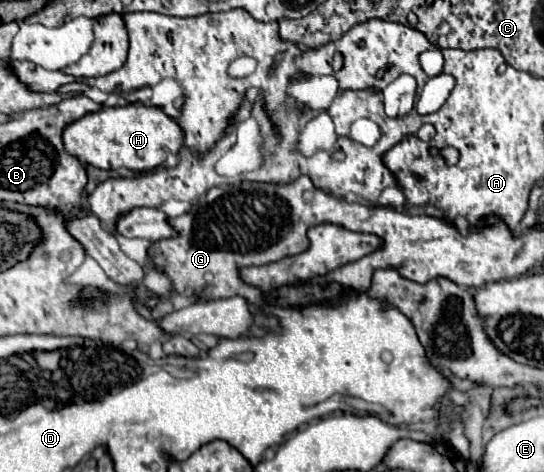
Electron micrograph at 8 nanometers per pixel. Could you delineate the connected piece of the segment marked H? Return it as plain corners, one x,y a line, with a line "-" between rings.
125,105
125,107
101,107
95,113
87,113
63,129
65,151
77,157
83,165
99,169
127,167
131,171
145,171
161,165
167,159
167,151
177,155
183,147
181,127
167,117
161,109
149,105

